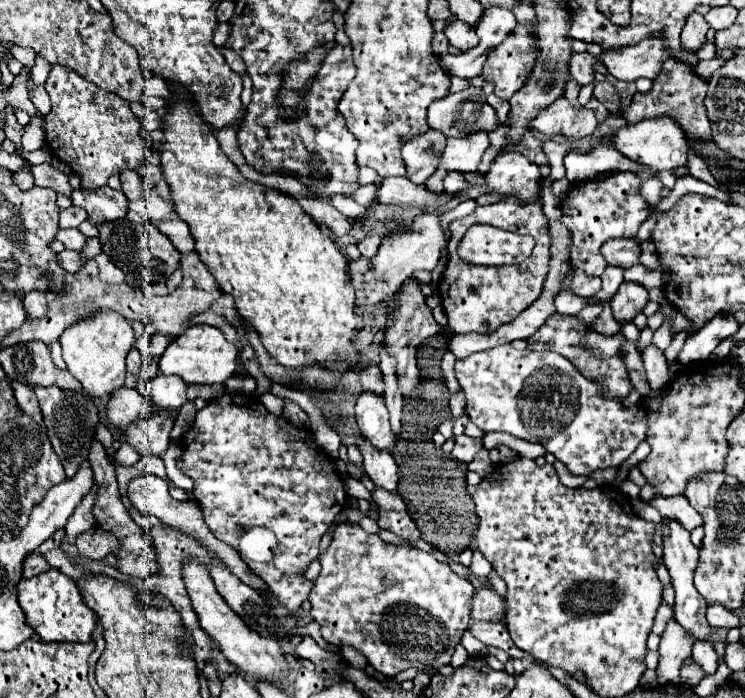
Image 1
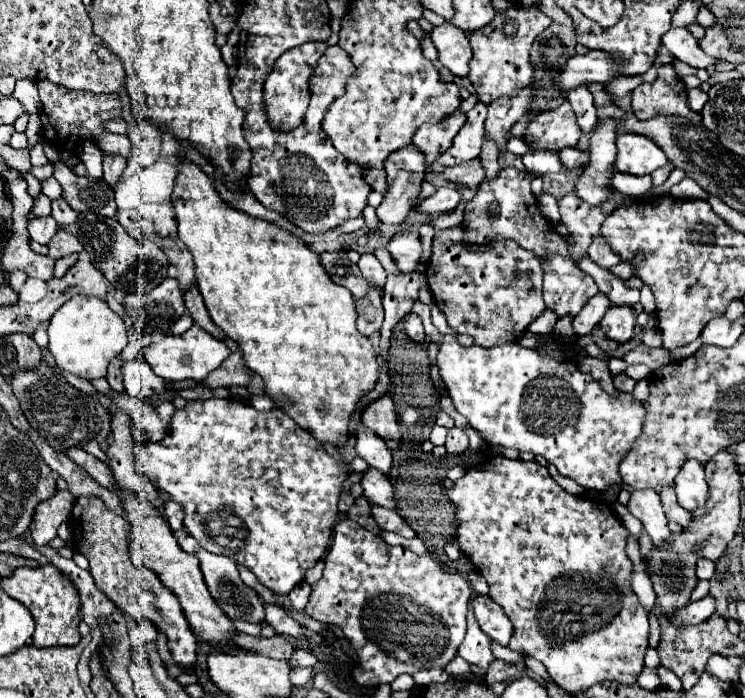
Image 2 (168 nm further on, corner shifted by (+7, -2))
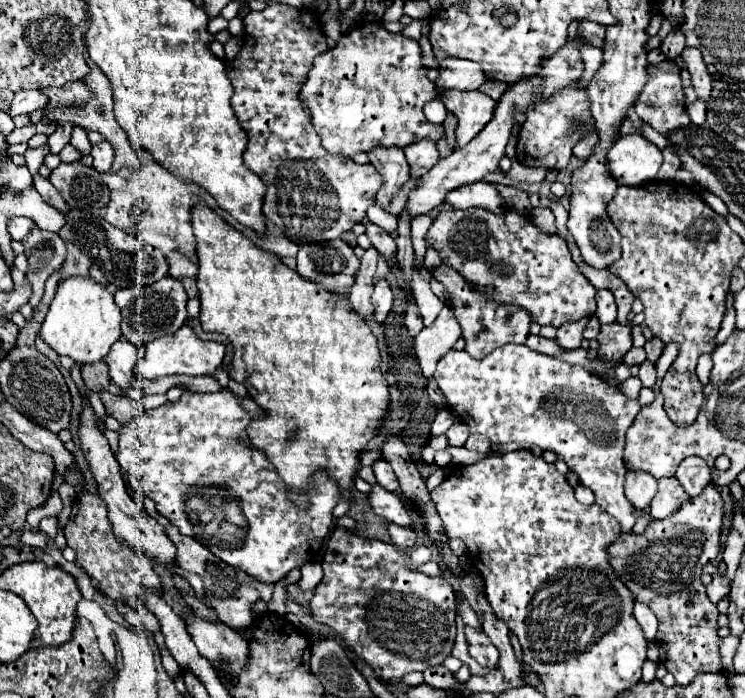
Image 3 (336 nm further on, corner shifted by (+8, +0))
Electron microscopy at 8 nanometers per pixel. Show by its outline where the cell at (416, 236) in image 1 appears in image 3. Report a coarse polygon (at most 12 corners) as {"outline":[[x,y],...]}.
{"outline":[[336,238],[304,244],[296,270],[348,292],[360,260]]}

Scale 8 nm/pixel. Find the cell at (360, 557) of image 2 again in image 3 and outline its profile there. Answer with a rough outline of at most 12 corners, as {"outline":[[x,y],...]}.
{"outline":[[334,528],[312,618],[394,682],[442,664],[456,592]]}

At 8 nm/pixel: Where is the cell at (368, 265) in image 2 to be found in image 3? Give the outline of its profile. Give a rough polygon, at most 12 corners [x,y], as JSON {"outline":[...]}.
{"outline":[[384,278],[374,284],[372,304],[376,322],[391,311],[393,292]]}

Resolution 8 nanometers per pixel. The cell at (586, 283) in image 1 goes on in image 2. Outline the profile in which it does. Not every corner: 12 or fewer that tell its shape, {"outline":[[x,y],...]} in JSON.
{"outline":[[501,170],[463,208],[465,246],[515,240],[543,266],[549,310],[599,290],[541,214],[529,172]]}

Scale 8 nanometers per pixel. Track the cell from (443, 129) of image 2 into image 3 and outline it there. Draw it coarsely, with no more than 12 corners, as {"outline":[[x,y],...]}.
{"outline":[[434,140],[408,144],[412,176],[424,176],[440,160]]}

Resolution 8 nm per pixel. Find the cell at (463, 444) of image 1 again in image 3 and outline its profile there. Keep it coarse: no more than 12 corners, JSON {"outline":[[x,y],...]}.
{"outline":[[456,420],[446,432],[450,446],[464,446],[468,426]]}

